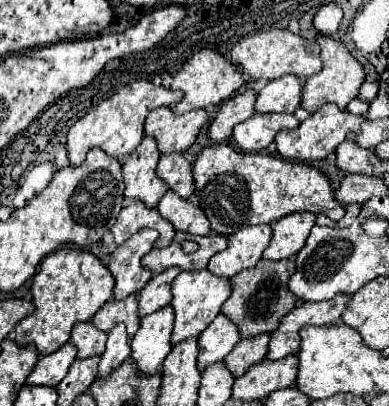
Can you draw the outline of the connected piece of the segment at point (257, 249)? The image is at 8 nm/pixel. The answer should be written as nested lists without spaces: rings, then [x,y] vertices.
[[[271,225],[243,227],[229,237],[227,249],[213,255],[207,269],[219,277],[231,279],[235,273],[253,267],[271,241]]]

